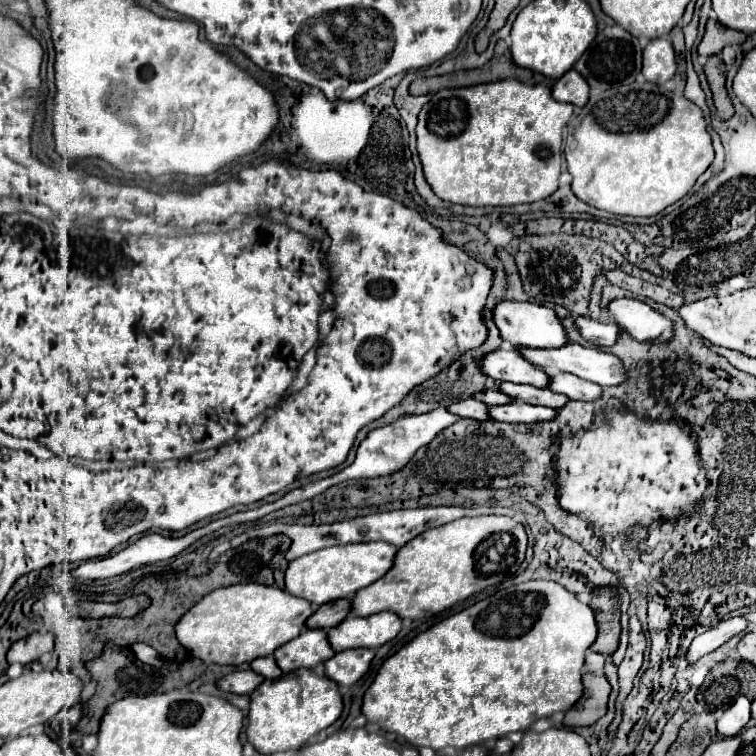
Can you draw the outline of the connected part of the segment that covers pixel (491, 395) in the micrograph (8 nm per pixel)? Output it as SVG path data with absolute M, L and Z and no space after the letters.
M488 389L484 393L478 393L474 397L478 401L482 401L482 403L486 403L486 405L506 405L506 403L512 403L514 401L510 395L504 395L502 391L492 391L492 389Z

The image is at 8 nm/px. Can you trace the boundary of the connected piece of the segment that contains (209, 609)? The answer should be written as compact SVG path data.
M260 583L232 585L208 593L176 625L176 637L192 657L216 665L242 665L272 655L284 643L296 639L306 619L314 613L306 599L294 597L278 587Z

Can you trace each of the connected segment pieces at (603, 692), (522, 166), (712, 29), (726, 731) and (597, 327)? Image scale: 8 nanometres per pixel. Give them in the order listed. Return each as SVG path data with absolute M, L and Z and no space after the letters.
M584 675L584 695L582 699L566 713L566 727L588 727L602 719L608 711L610 683L604 675Z
M504 79L462 89L438 91L418 115L418 155L424 165L424 177L432 191L448 203L458 205L520 205L516 201L540 201L558 189L560 177L560 145L572 105L558 103L544 85L526 85L522 81Z
M710 19L706 25L706 33L702 43L698 45L700 55L718 55L726 45L742 45L746 41L746 33L738 33L734 29L722 27L716 19Z
M738 697L718 719L716 729L724 737L734 737L738 735L746 723L750 721L750 701L746 697Z
M574 315L574 319L576 319L576 325L580 327L582 337L594 345L610 347L622 335L622 329L618 325L604 325L604 323L598 323L588 317L580 317L580 315Z

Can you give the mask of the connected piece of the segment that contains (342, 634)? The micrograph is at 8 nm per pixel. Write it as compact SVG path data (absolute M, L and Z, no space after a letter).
M382 611L370 617L346 617L338 627L328 631L328 641L334 651L356 647L378 649L398 635L402 621L392 611Z

